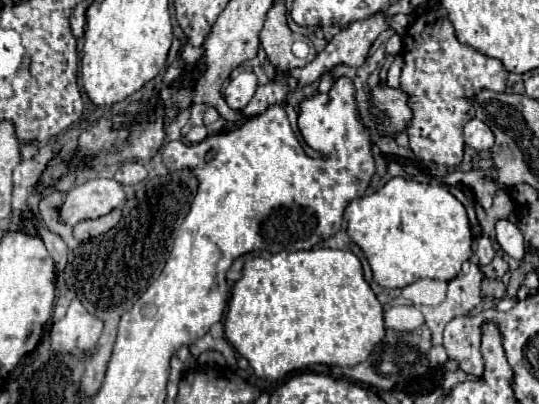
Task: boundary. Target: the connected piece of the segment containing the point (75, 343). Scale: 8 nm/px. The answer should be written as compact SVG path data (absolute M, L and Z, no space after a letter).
M73 300L67 314L51 328L53 350L89 350L101 334L101 320L93 318L79 300Z

